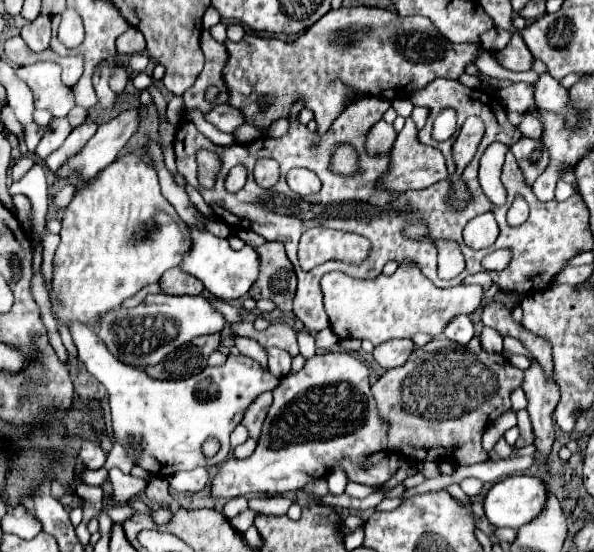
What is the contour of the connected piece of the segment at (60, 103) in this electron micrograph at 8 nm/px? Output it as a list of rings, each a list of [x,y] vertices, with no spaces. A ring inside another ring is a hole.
[[[39,61],[19,67],[17,75],[31,87],[35,95],[35,109],[47,109],[53,117],[65,117],[73,107],[73,91],[61,83],[61,65],[53,61]]]

